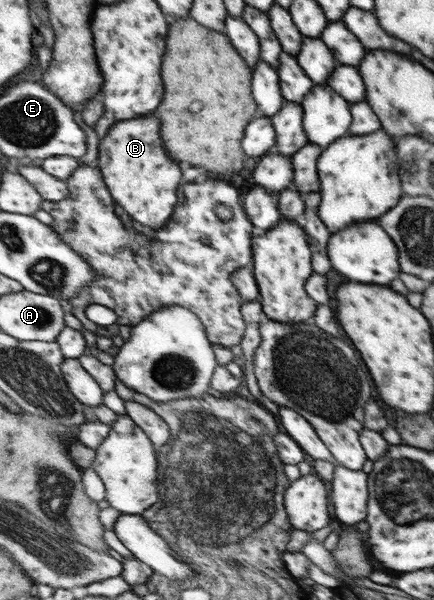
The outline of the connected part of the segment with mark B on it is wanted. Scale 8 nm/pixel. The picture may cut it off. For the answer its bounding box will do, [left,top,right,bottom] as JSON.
[98,115,183,230]

